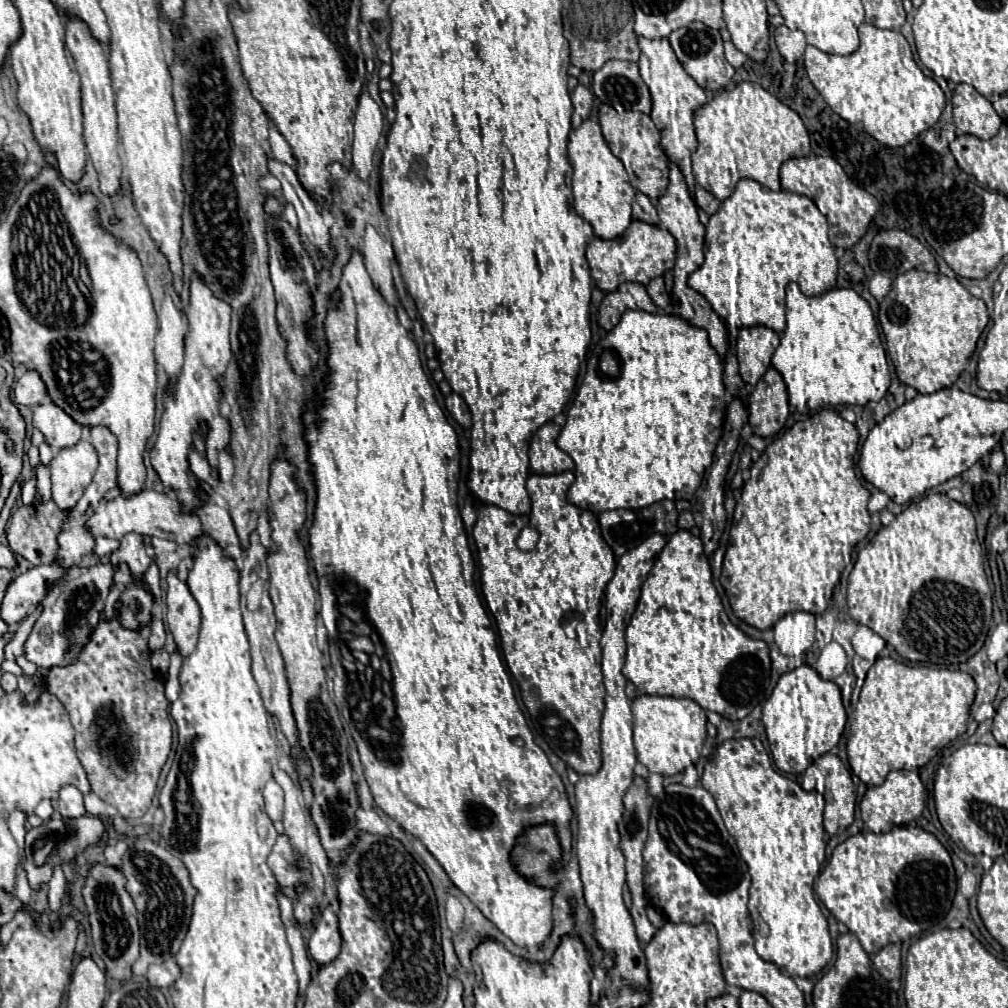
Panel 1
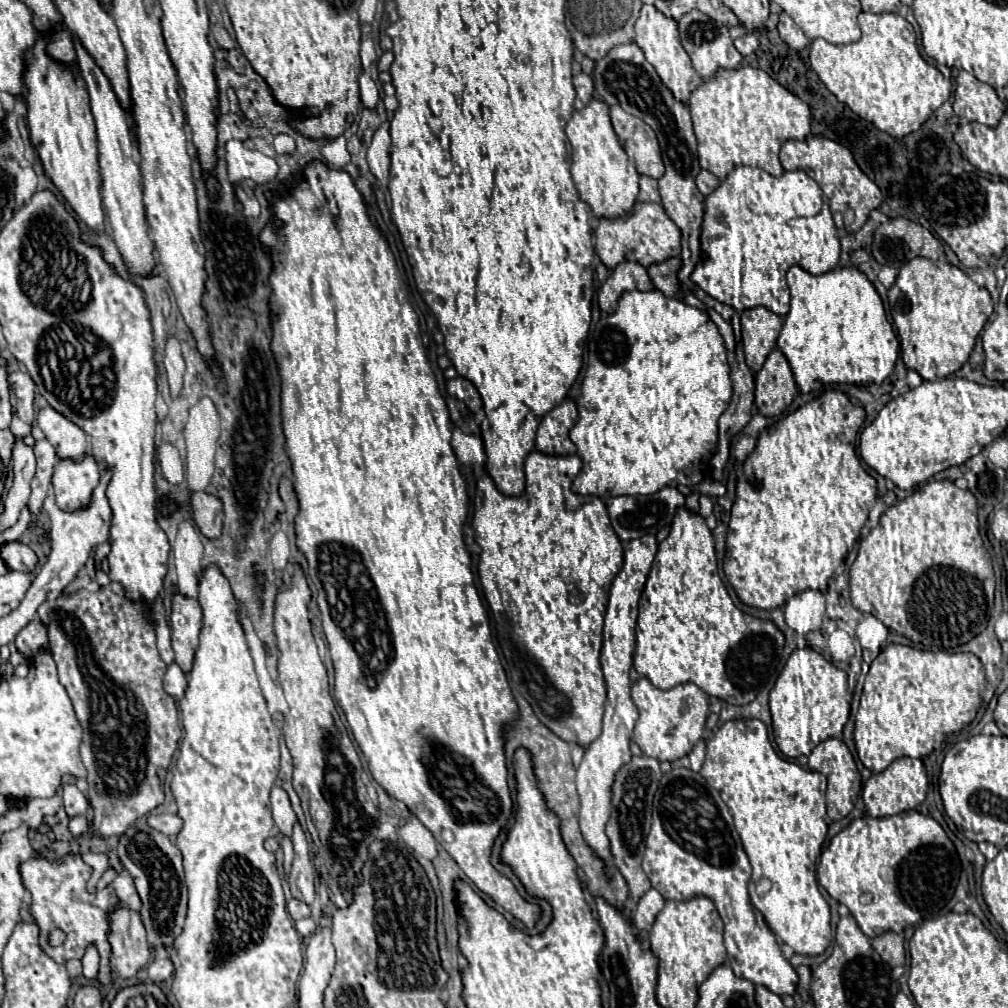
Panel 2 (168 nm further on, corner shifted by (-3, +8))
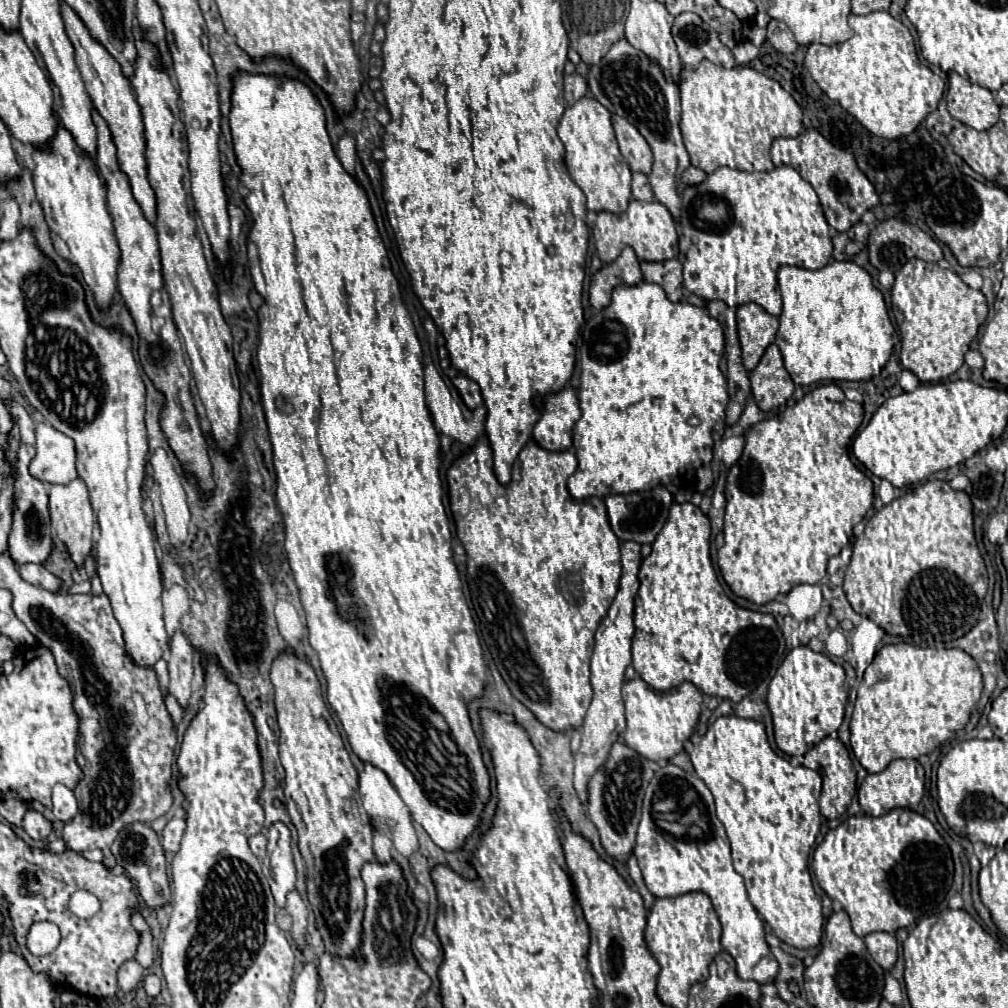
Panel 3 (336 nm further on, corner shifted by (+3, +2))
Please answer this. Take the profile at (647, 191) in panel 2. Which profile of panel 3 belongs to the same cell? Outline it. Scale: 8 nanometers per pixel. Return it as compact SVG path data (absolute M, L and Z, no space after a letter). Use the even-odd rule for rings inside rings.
M632 173L632 199L654 201L654 193L648 183L648 177L642 173Z

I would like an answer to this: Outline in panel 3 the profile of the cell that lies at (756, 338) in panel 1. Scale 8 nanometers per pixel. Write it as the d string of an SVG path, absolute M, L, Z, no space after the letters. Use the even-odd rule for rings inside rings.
M748 303L740 305L736 311L738 319L738 339L742 347L742 361L748 371L752 371L768 345L774 343L778 331L778 319L766 313L760 305Z

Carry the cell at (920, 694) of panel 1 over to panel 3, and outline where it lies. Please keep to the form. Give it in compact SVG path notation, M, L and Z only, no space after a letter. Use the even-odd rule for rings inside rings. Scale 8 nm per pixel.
M906 643L884 645L868 665L858 687L858 699L850 719L850 747L868 773L880 773L894 759L918 759L964 729L982 693L982 673L962 649L922 649Z

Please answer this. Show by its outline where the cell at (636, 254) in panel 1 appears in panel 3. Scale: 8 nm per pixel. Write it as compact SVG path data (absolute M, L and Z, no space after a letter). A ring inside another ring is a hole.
M632 199L624 213L618 213L618 215L608 213L608 211L598 213L596 227L594 227L592 235L594 235L598 257L606 265L610 265L610 261L614 261L626 245L630 245L636 251L638 261L664 261L664 259L672 259L678 255L676 223L674 223L670 211L658 201L644 203L644 201Z

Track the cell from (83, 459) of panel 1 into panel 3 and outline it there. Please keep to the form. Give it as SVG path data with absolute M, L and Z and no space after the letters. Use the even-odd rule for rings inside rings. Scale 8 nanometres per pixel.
M78 477L68 485L52 485L50 487L50 519L52 527L58 533L58 539L66 545L76 565L82 565L84 559L88 559L90 547L92 547L92 527L94 527L94 513L88 497L86 483Z

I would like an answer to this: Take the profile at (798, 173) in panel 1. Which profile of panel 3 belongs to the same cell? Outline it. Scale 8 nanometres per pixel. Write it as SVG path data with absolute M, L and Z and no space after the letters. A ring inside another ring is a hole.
M808 129L794 139L774 139L770 155L776 167L794 167L814 187L820 197L828 225L840 233L848 231L854 223L858 223L864 211L870 211L878 205L878 193L874 185L866 179L866 175L856 167L854 157L848 151L834 147L816 129Z

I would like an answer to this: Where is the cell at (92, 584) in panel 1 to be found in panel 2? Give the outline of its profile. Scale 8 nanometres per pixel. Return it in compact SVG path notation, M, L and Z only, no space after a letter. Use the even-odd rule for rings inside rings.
M28 623L28 627L24 627L16 639L14 639L14 645L16 649L26 655L28 659L34 657L36 653L40 651L46 651L48 649L48 635L44 631L44 625L42 623Z

